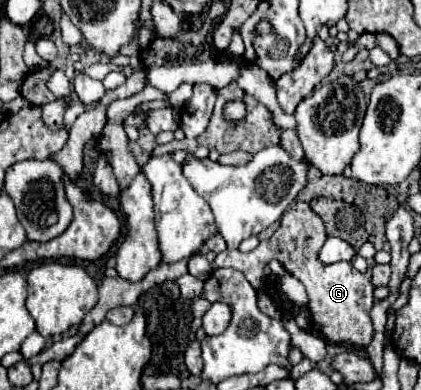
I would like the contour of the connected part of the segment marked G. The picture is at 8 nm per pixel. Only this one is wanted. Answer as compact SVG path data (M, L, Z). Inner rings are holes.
M294 202L288 212L282 216L280 228L272 234L270 240L260 242L260 246L248 254L240 250L224 250L216 256L212 262L212 268L236 268L244 272L248 282L257 290L266 282L264 266L270 260L278 260L292 276L296 276L308 292L308 308L312 312L312 322L322 330L322 334L330 342L340 344L354 344L358 348L366 348L374 336L370 310L374 306L374 286L370 278L356 268L352 268L350 262L336 262L330 266L322 266L318 260L318 252L326 240L324 224L318 214L310 210L306 202Z

